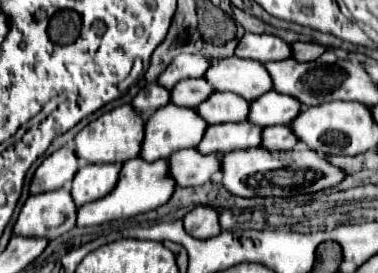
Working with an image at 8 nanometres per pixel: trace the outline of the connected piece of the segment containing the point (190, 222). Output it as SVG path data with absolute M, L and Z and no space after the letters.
M195 207L191 213L185 215L183 219L187 233L191 233L191 237L199 237L199 239L207 239L207 237L217 237L221 233L221 225L219 225L219 215L213 207Z

